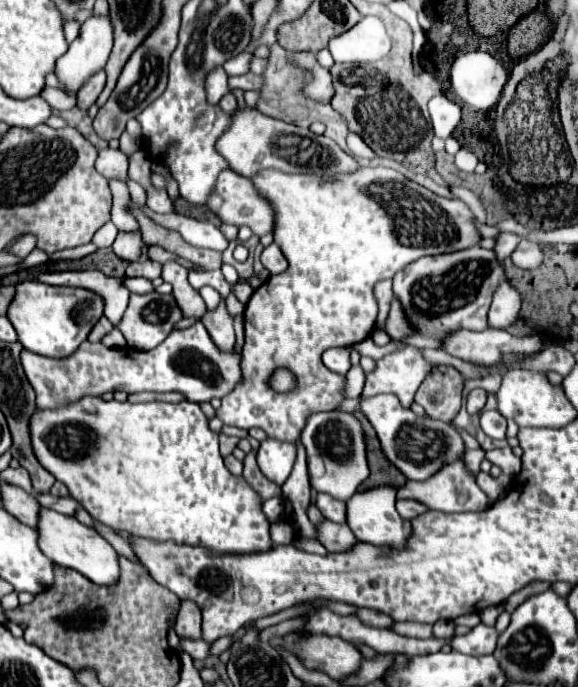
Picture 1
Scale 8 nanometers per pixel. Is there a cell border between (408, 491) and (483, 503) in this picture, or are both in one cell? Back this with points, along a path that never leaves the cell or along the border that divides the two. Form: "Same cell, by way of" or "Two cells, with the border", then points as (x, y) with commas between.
Same cell, by way of (451, 504)

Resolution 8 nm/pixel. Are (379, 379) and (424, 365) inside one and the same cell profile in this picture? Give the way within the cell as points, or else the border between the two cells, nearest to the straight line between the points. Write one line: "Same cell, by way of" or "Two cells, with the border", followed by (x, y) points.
Same cell, by way of (383, 377)

